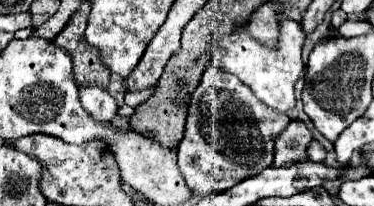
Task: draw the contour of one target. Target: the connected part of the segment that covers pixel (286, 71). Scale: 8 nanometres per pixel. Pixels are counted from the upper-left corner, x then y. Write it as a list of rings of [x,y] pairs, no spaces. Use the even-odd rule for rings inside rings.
[[[282,17],[282,37],[280,37],[278,49],[262,49],[262,45],[258,45],[244,29],[238,29],[236,33],[214,41],[212,63],[218,69],[236,75],[270,109],[276,109],[280,113],[288,113],[296,105],[294,85],[306,73],[306,67],[300,57],[304,39],[306,39],[306,33],[304,33],[302,25],[298,21]]]

